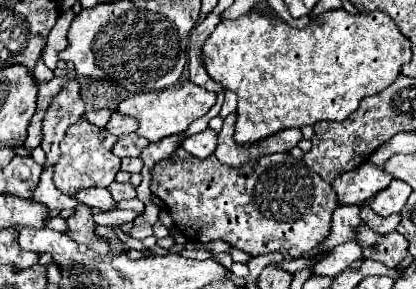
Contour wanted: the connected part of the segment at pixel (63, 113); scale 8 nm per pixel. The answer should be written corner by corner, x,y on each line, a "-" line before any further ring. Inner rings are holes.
77,80
65,84
65,88
53,98
45,120
43,120
43,140
41,148
45,150
43,170
53,166
59,160
59,142
65,136
65,130
83,116
83,100
79,96

